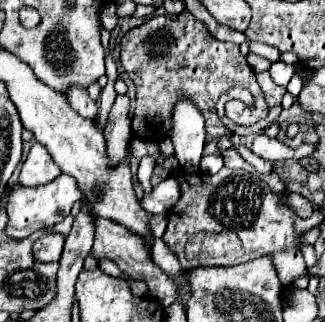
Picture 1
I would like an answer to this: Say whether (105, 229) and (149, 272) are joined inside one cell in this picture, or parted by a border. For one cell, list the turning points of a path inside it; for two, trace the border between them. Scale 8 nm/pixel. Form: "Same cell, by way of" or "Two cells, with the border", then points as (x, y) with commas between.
Same cell, by way of (132, 262)

